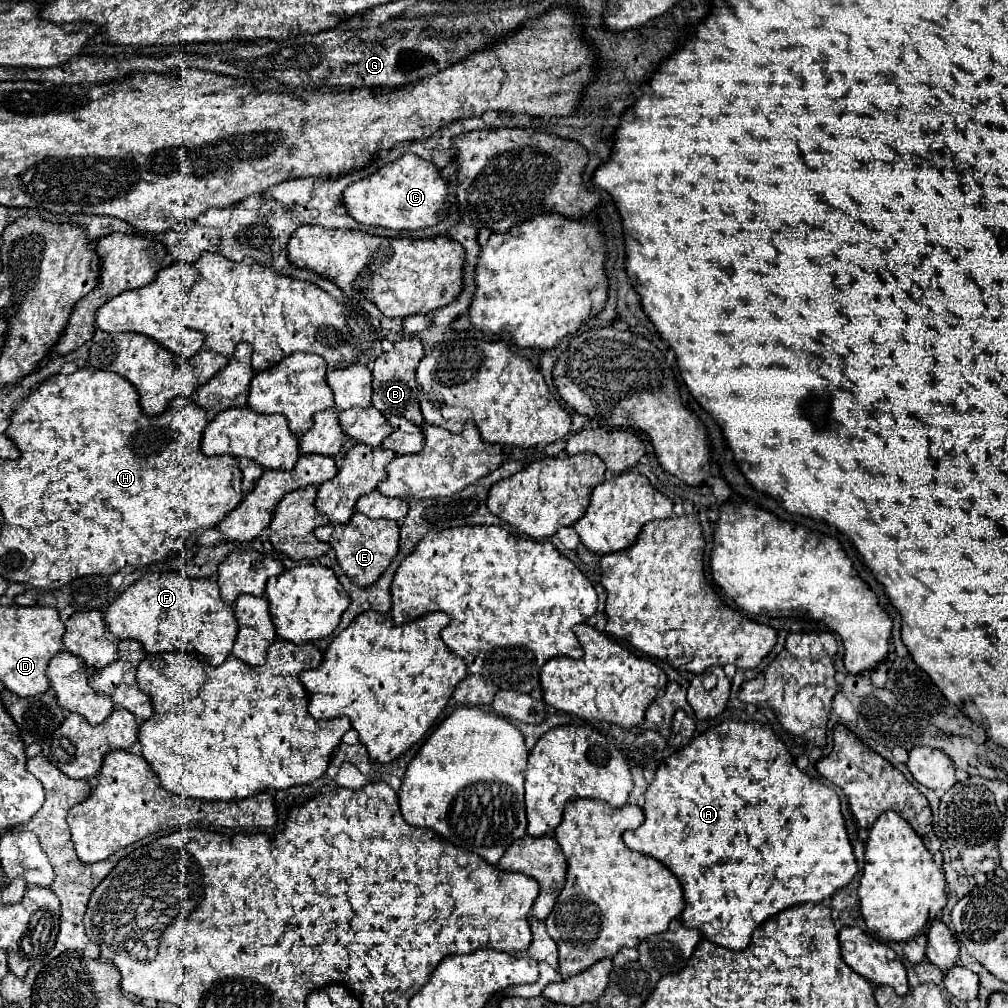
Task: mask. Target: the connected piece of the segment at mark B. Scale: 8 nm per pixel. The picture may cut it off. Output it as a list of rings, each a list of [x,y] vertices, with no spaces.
[[[404,337],[402,341],[394,343],[394,349],[390,353],[382,353],[374,361],[372,369],[372,383],[374,383],[374,395],[372,405],[384,415],[398,415],[406,417],[412,423],[424,425],[424,417],[418,403],[418,385],[416,385],[416,367],[422,359],[422,343],[420,337]]]

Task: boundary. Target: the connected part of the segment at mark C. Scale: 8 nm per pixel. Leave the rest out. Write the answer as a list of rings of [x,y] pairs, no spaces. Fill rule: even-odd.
[[[406,153],[394,163],[384,165],[370,177],[360,179],[350,187],[346,187],[344,207],[350,217],[354,217],[358,223],[364,225],[396,231],[424,229],[436,225],[446,217],[448,211],[446,197],[448,197],[448,185],[440,177],[438,169],[428,161],[412,153]]]

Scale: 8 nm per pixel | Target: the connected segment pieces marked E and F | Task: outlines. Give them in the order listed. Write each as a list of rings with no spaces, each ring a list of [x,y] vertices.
[[[354,513],[350,521],[342,525],[328,523],[324,527],[318,527],[316,537],[332,545],[342,571],[350,577],[352,583],[358,583],[360,587],[372,585],[398,553],[398,525],[388,519],[368,519],[362,513]]]
[[[150,573],[126,587],[126,591],[106,609],[104,621],[112,635],[118,639],[136,639],[144,645],[148,653],[164,651],[184,651],[190,655],[206,657],[202,661],[212,663],[214,667],[224,663],[232,651],[234,639],[238,635],[238,623],[234,609],[220,599],[218,585],[212,579],[194,579],[184,573]]]

